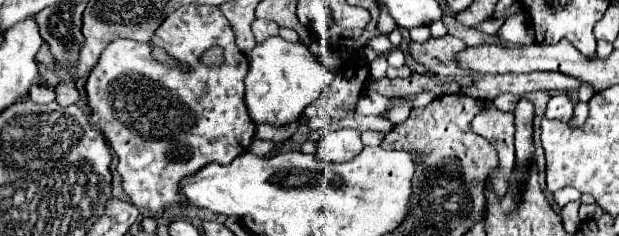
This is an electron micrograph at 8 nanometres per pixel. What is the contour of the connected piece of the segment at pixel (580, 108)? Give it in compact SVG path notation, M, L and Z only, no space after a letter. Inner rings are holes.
M577 103L575 105L575 119L569 123L571 127L579 127L579 125L583 125L583 121L587 119L587 111L589 111L589 103Z

